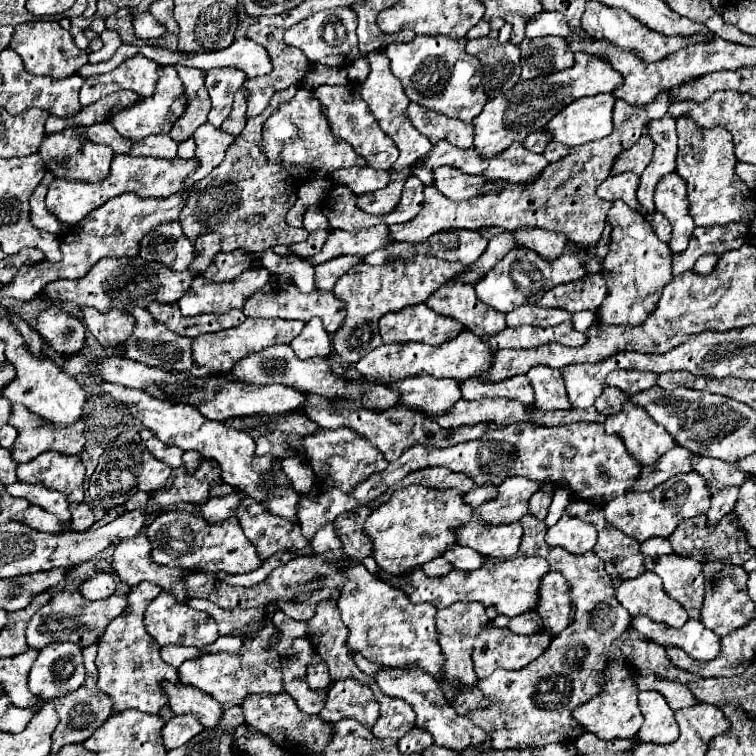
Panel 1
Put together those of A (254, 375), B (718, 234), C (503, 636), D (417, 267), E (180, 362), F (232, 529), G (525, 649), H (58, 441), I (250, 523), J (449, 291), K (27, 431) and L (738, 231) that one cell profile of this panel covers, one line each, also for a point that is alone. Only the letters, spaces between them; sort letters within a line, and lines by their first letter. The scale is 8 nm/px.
A
B L
C G
D
E
F
H K
I
J

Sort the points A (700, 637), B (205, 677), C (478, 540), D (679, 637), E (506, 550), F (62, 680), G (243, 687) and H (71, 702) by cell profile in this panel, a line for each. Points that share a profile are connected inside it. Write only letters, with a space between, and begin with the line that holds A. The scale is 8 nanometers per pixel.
A D
B G
C E
F
H

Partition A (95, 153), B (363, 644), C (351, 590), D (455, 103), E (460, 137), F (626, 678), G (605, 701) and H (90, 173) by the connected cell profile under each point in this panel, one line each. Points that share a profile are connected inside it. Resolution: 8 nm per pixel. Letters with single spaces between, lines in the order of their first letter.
A H
B C
D
E
F G

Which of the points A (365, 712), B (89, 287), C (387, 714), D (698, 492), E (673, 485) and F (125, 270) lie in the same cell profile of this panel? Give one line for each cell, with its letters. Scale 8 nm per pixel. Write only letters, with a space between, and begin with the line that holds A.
A
B F
C
D E

